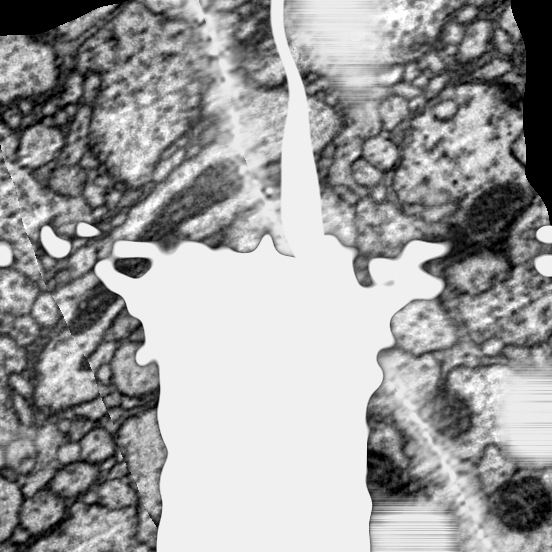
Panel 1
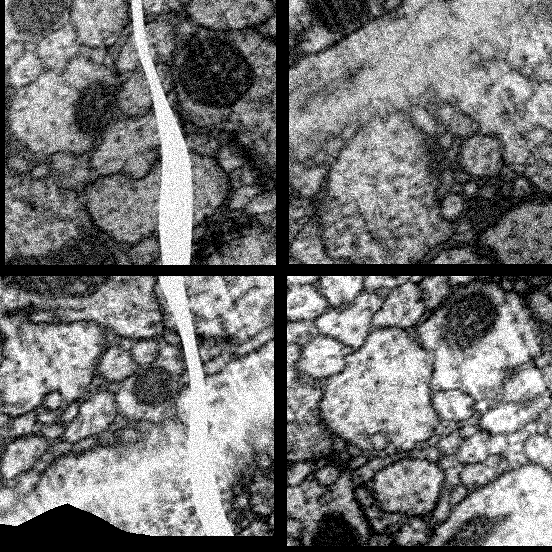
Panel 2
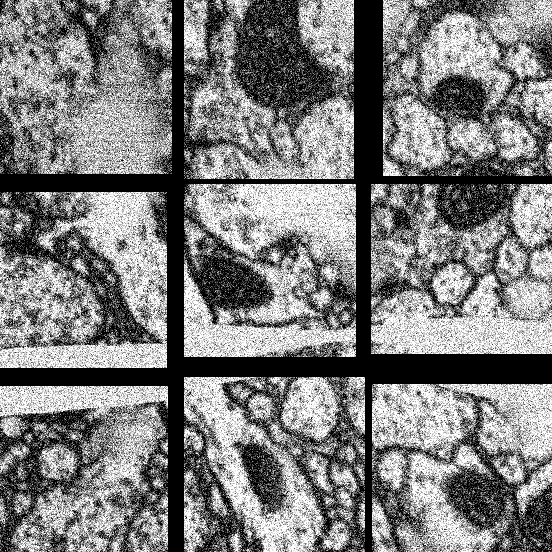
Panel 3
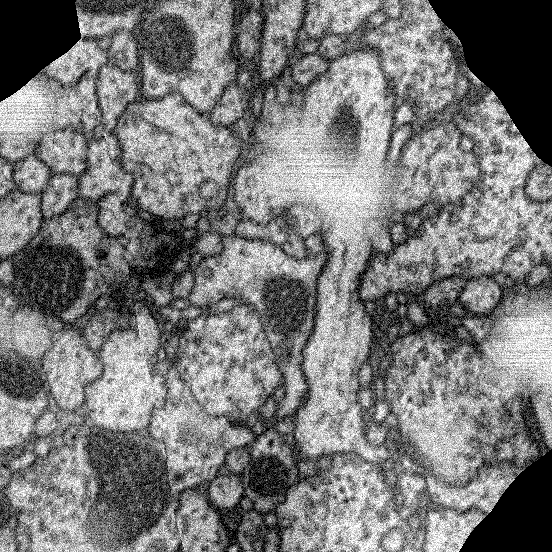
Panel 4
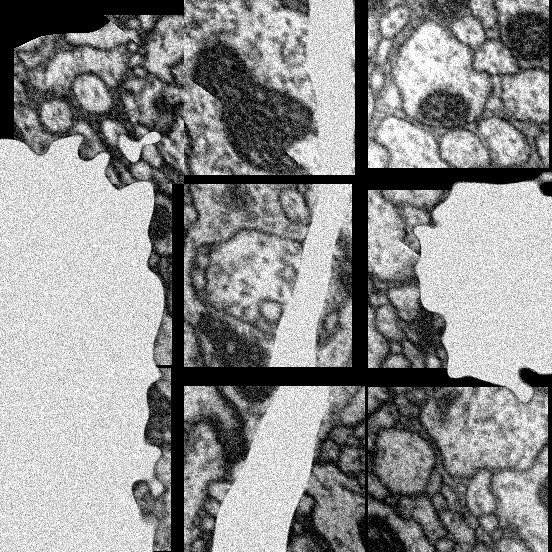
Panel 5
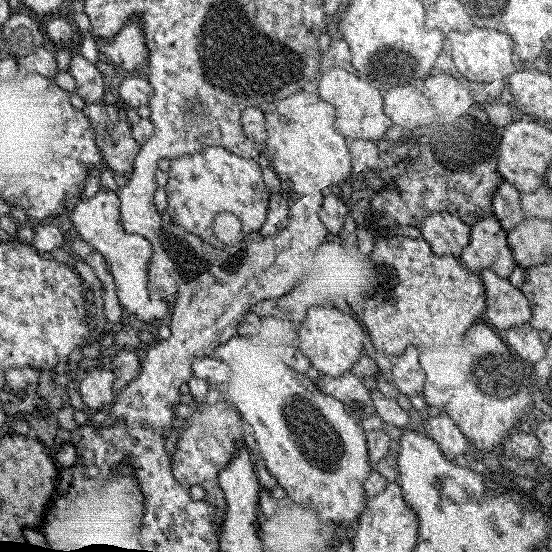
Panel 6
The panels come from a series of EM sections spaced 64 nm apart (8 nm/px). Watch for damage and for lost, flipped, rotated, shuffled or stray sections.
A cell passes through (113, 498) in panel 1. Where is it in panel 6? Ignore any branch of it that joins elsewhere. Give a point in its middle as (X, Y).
(409, 377)

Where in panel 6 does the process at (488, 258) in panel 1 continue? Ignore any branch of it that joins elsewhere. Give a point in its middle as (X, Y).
(129, 50)

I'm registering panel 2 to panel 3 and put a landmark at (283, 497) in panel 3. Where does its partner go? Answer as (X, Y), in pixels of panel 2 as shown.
(508, 503)

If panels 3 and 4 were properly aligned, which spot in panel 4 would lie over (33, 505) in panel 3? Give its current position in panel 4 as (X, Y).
(526, 272)

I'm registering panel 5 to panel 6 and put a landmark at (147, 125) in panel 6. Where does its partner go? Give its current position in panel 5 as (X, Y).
(190, 211)

